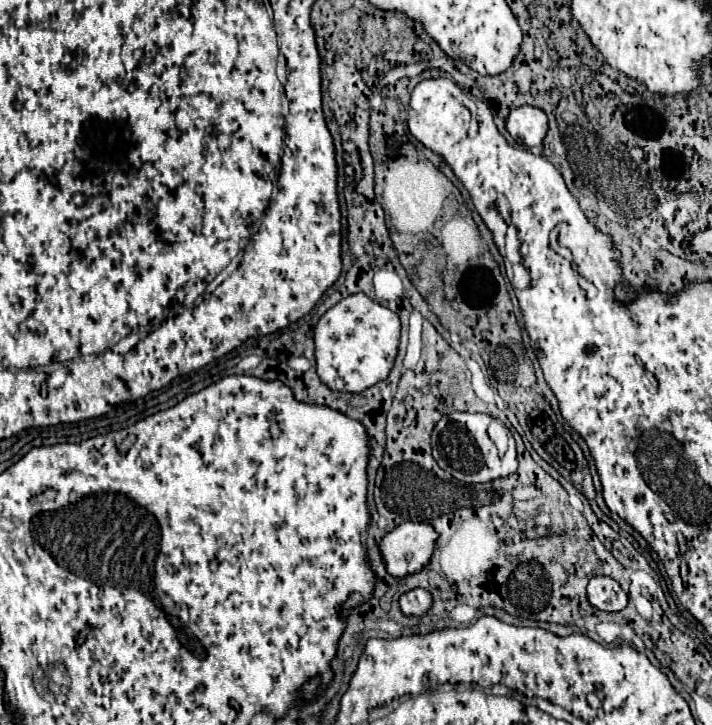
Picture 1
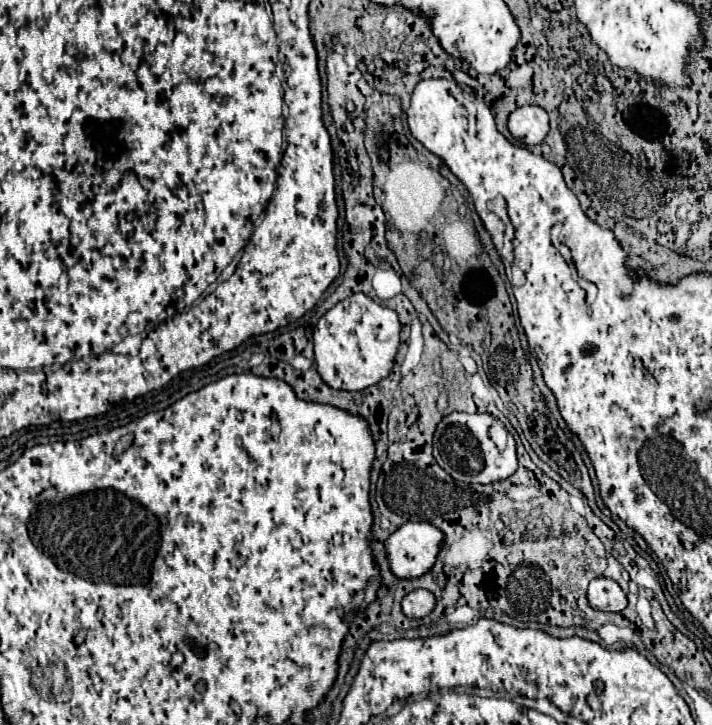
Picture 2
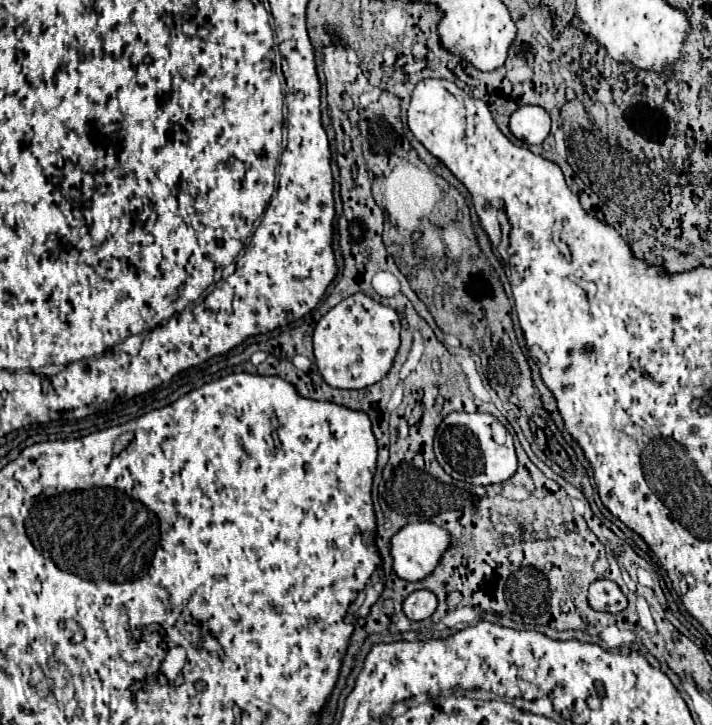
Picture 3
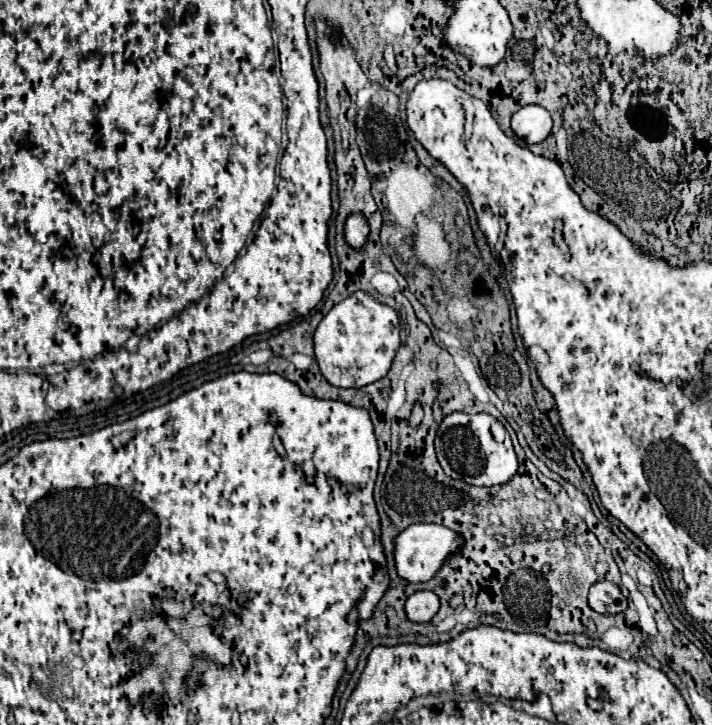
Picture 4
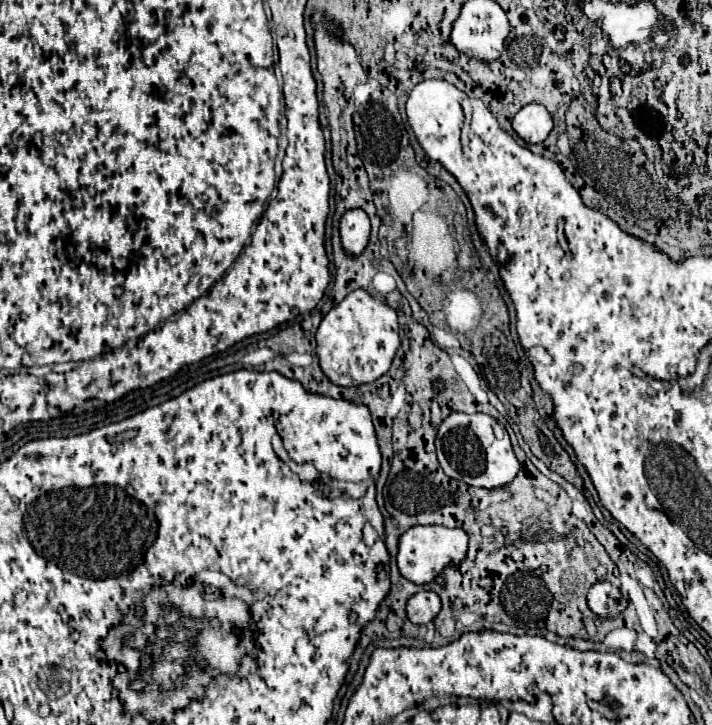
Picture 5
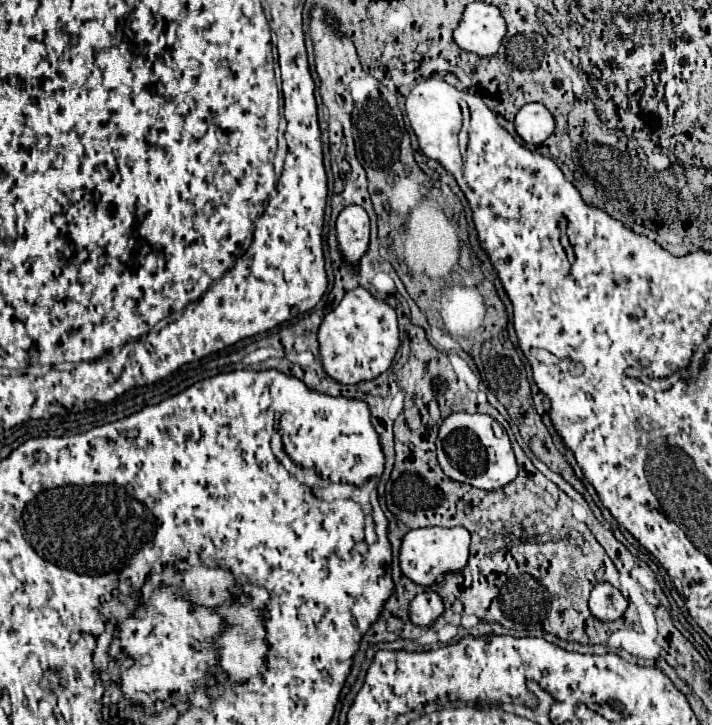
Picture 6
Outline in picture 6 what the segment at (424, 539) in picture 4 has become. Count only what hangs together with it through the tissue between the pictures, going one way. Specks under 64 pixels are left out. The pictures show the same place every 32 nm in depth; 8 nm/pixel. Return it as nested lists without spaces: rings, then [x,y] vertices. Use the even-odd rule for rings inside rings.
[[[418,528],[410,530],[400,548],[400,568],[404,576],[420,586],[432,586],[438,578],[448,574],[460,574],[470,556],[470,532],[466,528]]]

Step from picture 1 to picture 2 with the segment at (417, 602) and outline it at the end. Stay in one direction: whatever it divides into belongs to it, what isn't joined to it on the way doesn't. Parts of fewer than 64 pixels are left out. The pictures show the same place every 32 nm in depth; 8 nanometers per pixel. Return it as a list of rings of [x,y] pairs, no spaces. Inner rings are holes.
[[[416,590],[410,592],[408,596],[404,596],[402,600],[402,610],[408,618],[426,618],[436,606],[436,598],[432,592],[428,590]]]

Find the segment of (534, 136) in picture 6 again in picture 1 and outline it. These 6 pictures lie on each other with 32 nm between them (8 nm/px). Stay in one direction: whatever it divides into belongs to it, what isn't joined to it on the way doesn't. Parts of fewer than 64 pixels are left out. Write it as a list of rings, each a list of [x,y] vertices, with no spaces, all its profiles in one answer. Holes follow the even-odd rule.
[[[520,106],[510,112],[506,128],[514,140],[520,140],[526,146],[538,146],[548,132],[548,116],[540,108]]]

